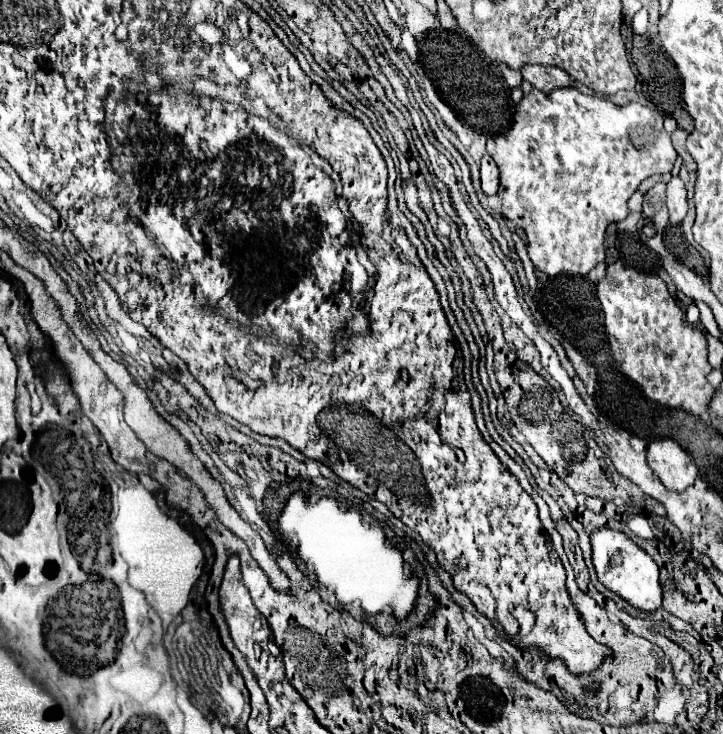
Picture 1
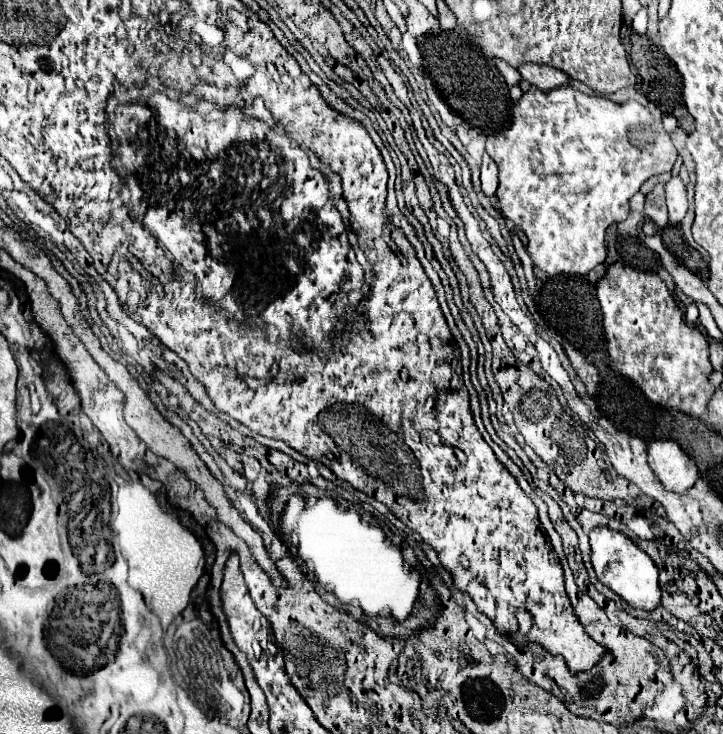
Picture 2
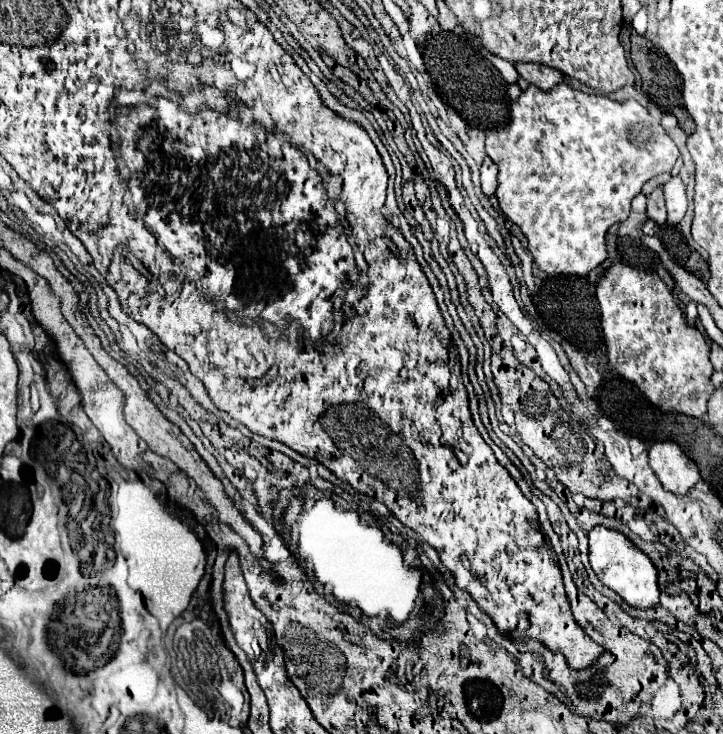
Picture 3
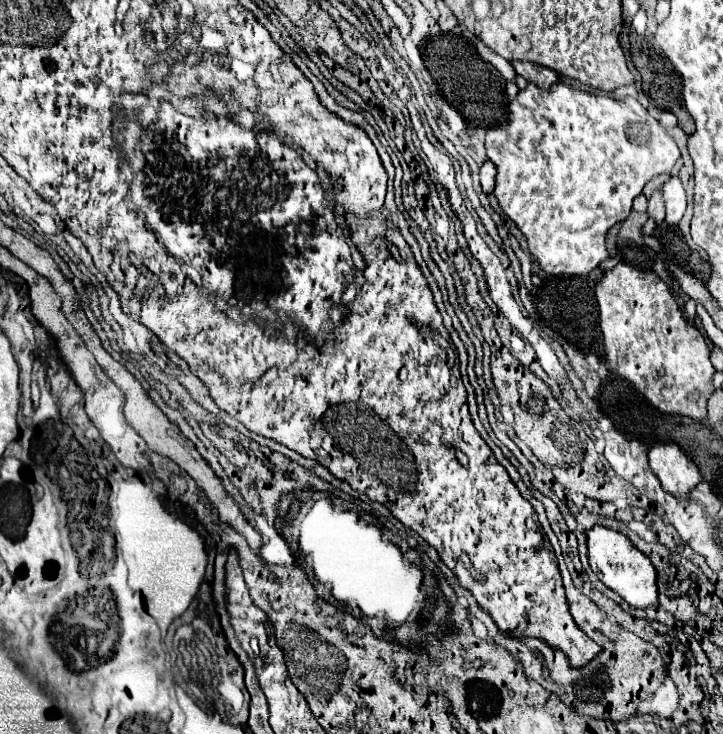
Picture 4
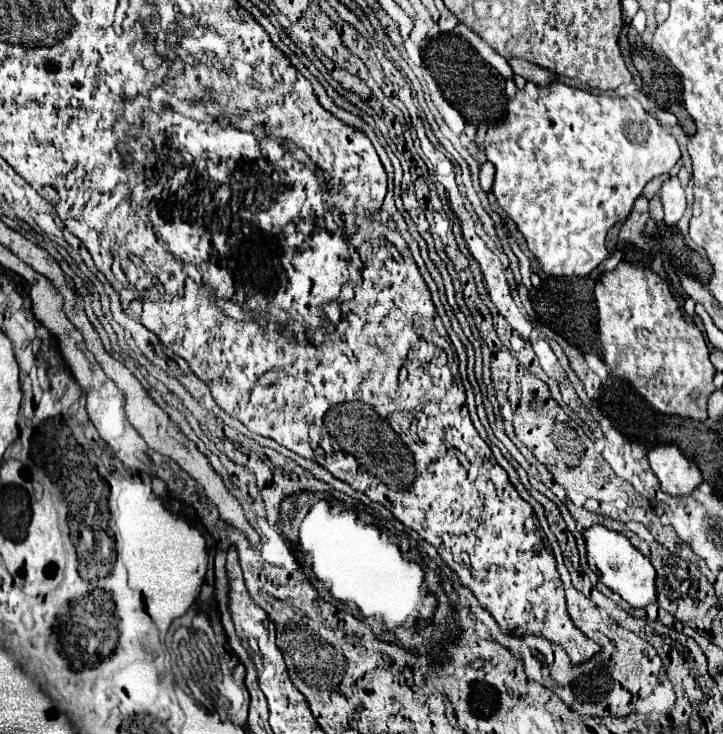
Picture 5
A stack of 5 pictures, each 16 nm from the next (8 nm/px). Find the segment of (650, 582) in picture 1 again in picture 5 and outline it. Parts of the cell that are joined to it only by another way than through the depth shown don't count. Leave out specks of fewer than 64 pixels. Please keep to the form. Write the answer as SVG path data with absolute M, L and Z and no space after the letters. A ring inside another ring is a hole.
M596 524L584 530L584 538L586 538L586 550L588 550L588 564L602 584L606 584L612 592L620 594L630 606L636 606L636 608L646 608L648 604L658 602L656 570L650 564L650 560L638 548L632 546L632 542L626 536Z

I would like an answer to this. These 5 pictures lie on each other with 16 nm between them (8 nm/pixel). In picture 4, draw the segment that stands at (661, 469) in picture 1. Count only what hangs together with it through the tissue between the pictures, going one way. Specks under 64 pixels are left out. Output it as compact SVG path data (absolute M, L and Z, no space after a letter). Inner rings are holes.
M674 442L654 444L648 452L648 460L662 488L676 496L688 494L702 480L698 466Z

